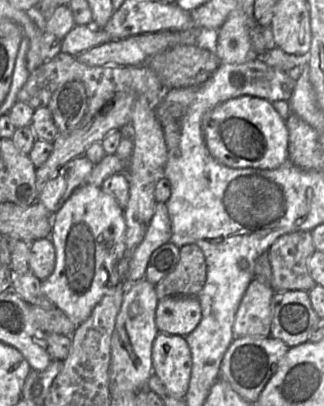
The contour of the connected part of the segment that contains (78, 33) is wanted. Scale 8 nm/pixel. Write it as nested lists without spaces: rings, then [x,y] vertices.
[[[77,25],[67,33],[61,42],[61,52],[77,56],[94,46],[110,42],[114,39],[103,29],[93,25]]]

